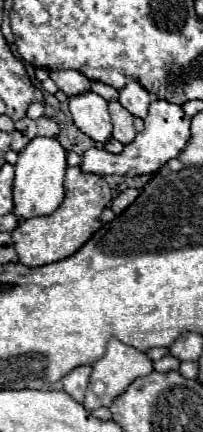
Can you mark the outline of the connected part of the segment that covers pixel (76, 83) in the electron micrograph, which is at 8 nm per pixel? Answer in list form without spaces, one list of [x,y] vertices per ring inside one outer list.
[[[50,71],[50,79],[64,91],[68,97],[76,97],[80,93],[90,91],[90,79],[78,71]]]

